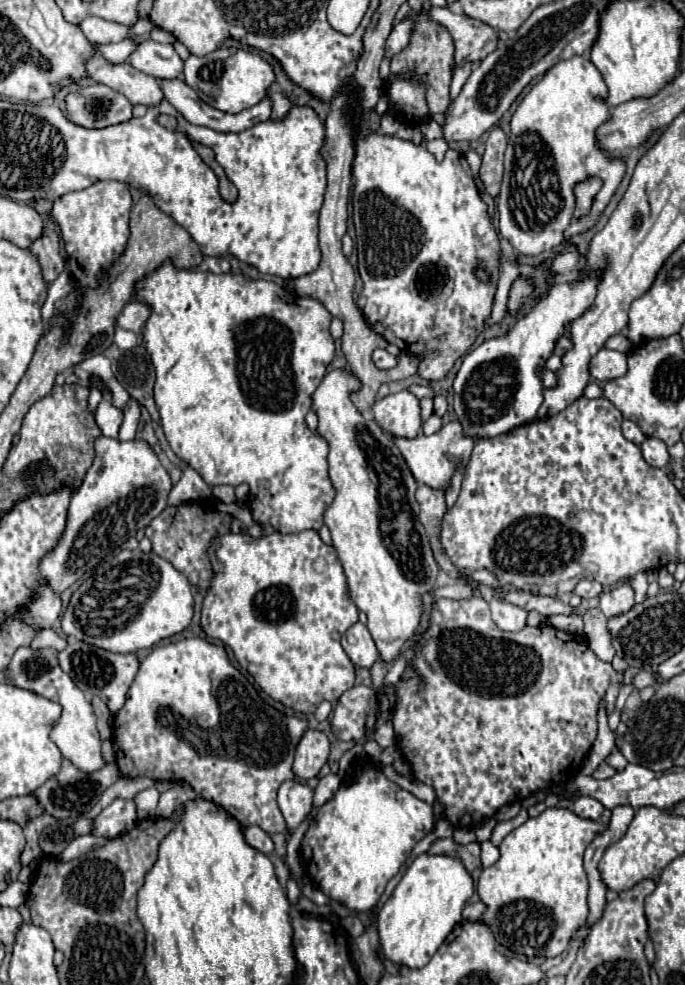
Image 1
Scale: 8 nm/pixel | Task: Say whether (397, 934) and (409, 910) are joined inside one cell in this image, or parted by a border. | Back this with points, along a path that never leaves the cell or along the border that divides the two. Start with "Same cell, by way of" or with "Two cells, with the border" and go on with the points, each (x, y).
Same cell, by way of (397, 923)

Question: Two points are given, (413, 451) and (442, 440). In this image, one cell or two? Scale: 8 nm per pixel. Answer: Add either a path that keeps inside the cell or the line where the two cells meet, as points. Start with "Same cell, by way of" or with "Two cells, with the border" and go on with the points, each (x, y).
Same cell, by way of (429, 446)

